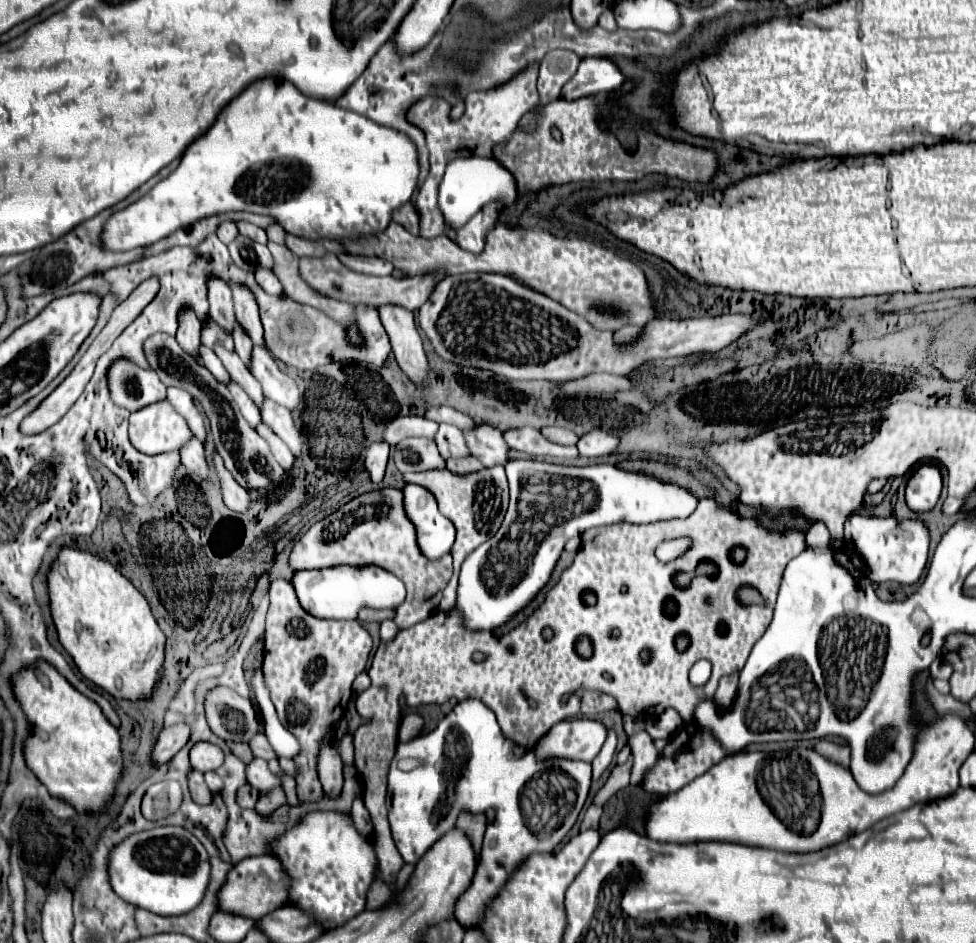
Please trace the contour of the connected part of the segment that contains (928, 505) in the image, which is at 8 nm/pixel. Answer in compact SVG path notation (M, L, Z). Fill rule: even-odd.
M920 465L908 479L905 489L907 506L914 513L928 513L940 499L942 473L936 465Z

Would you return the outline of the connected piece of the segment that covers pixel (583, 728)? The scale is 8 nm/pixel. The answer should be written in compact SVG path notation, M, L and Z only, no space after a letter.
M572 719L556 723L546 737L536 745L536 753L542 757L572 757L592 761L594 749L606 741L608 727L592 719Z

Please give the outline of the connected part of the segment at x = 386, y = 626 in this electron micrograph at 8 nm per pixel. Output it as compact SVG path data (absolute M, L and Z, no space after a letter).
M386 619L386 621L382 621L382 629L380 629L380 641L382 643L386 643L386 641L390 641L390 639L394 639L396 635L398 635L398 625L394 623L394 621L390 621L390 619Z

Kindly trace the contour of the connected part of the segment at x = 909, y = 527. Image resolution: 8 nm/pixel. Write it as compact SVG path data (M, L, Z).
M854 515L846 523L846 545L854 555L860 555L866 565L866 575L878 581L898 581L912 585L924 571L930 547L930 529L922 519L896 519L896 517L868 517Z

